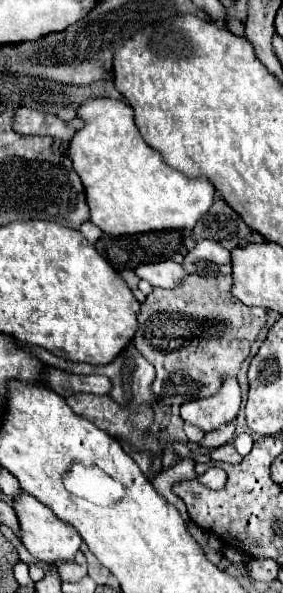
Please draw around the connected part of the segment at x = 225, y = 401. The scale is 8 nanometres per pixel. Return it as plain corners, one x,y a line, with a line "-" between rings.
224,379
216,395
184,403
180,407
180,415
186,423
192,423
208,433
218,429
222,423
232,421
238,413
238,407
240,407
238,379

